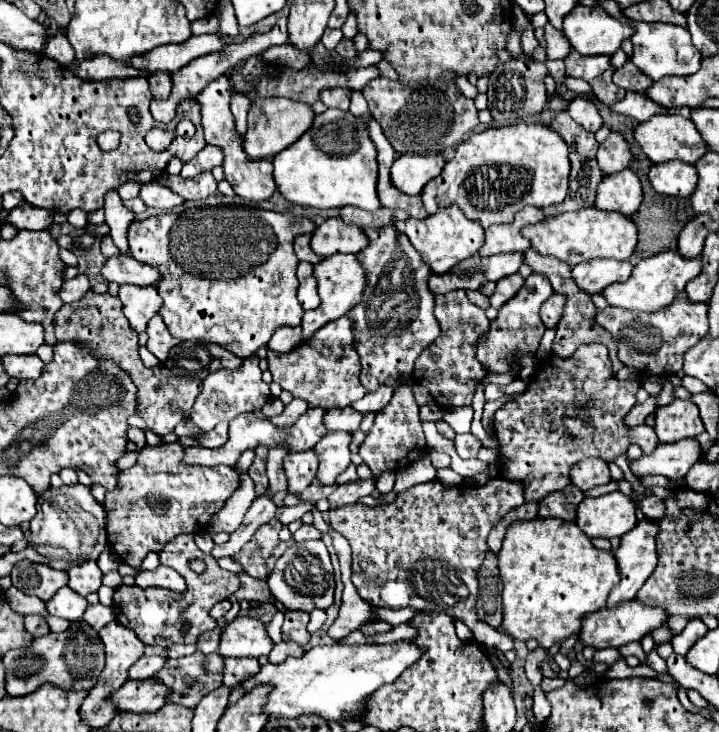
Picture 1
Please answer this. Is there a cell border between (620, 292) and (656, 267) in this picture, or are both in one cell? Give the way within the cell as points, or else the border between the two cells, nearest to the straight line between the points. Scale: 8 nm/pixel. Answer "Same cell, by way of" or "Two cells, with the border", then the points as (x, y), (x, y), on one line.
Same cell, by way of (642, 294)

